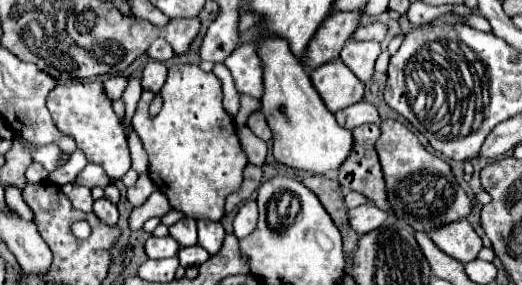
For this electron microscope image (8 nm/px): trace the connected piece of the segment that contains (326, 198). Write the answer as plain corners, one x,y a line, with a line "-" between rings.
308,176
302,180
306,184
306,188
312,188
312,192
318,196
318,200
322,202
322,206
326,208
326,212
332,216
334,224
338,226
342,240
344,240
344,254
350,266
350,258
348,254
356,248
358,244
358,234
350,228
348,224
348,216
346,216
346,206
344,206
344,194
340,188
340,182
328,176

